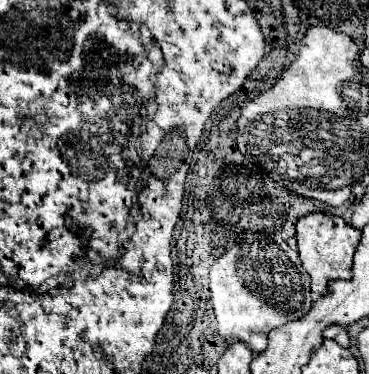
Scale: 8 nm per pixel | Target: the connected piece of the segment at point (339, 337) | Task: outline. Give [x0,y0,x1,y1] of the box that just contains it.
[323,326,349,346]

